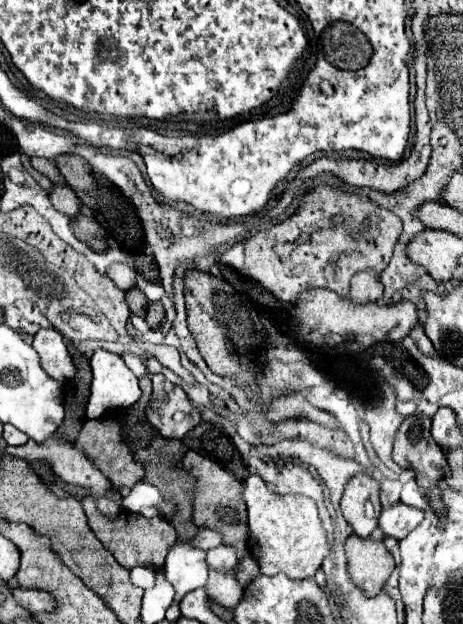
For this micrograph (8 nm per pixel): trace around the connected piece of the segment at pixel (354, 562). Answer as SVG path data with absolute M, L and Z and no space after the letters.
M350 535L346 541L346 559L350 579L368 597L382 591L394 569L394 559L382 541L374 543L372 539L360 539L356 535Z

